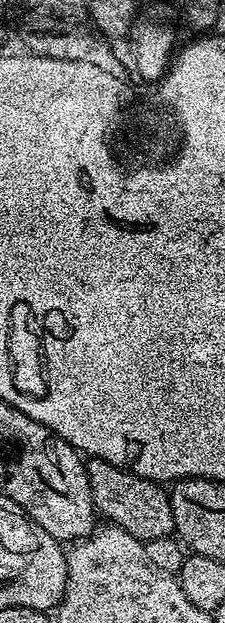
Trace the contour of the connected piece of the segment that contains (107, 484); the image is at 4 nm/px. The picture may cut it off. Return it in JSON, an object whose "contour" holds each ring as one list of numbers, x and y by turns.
{"contour":[[101,458,90,459,86,463,86,470,89,474,93,506,98,515,108,523,123,528,128,535,135,536,144,543,174,535,174,512,171,511,170,493,160,483,115,468]]}

